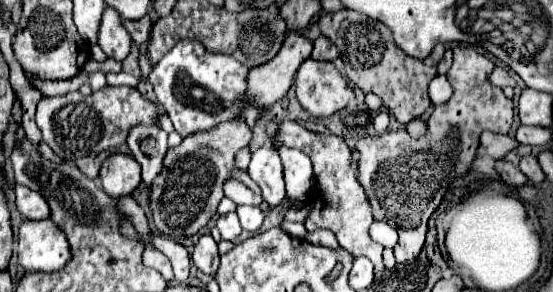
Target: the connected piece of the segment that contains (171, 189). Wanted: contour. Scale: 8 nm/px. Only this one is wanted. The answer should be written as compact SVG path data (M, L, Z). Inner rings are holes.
M231 121L209 131L187 135L179 147L167 151L163 169L149 187L149 207L161 235L191 237L211 221L223 199L223 183L231 179L231 171L235 169L235 155L249 141L251 129L245 123Z

